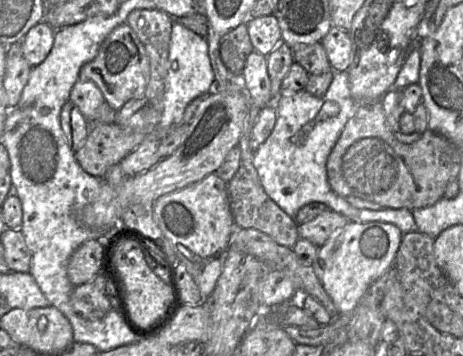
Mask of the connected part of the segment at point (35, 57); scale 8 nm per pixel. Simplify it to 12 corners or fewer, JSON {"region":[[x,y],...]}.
{"region":[[42,20],[20,41],[32,67],[46,59],[55,29]]}

